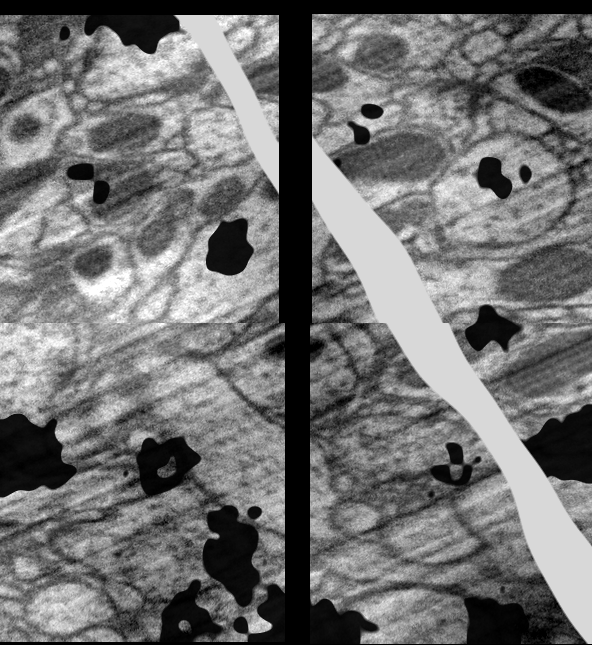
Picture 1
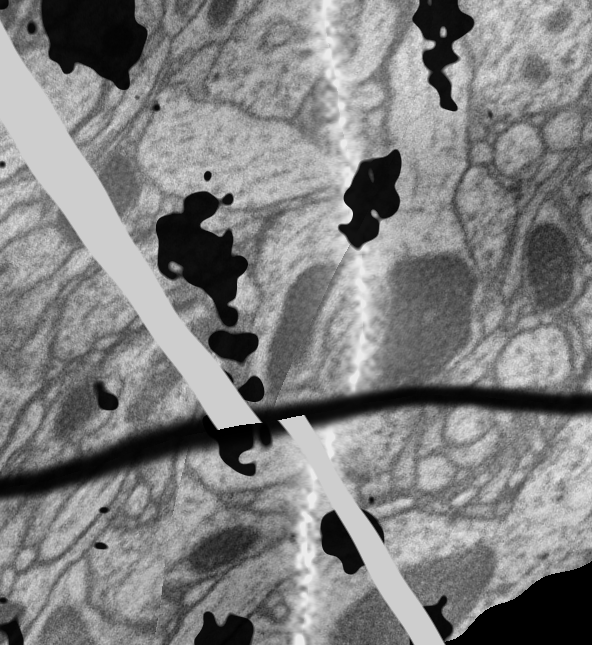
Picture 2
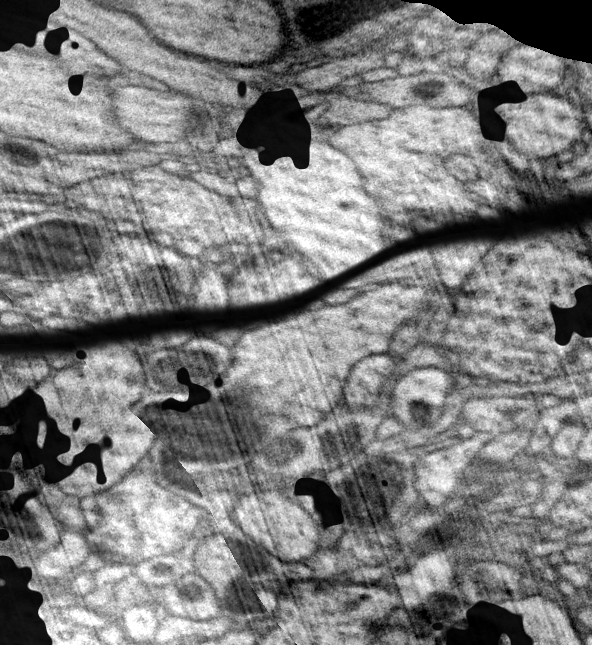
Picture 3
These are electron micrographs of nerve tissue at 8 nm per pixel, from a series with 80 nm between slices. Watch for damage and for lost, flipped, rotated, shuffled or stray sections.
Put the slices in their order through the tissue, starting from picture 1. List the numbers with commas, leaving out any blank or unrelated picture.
1, 3, 2

